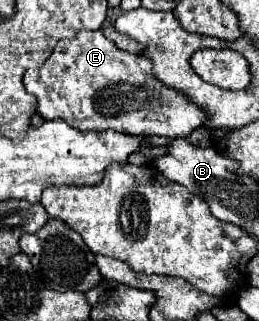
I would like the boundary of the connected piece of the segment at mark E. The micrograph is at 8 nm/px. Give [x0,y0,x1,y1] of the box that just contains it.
[26,31,204,137]

